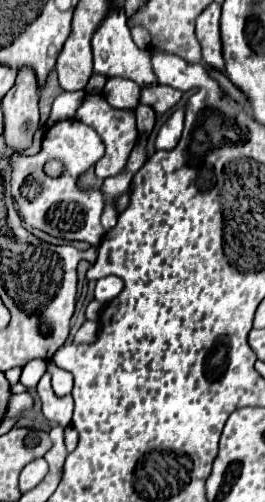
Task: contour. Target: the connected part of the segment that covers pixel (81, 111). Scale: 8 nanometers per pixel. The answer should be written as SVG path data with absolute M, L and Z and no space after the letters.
M86 94L82 106L76 112L75 119L80 120L82 124L92 126L106 144L104 158L100 158L96 162L96 176L98 178L108 178L108 176L120 174L124 170L126 160L128 160L128 156L130 156L130 152L132 152L132 148L134 148L134 144L137 143L139 137L134 112L132 110L114 110L106 102L106 98L102 98L102 94Z

